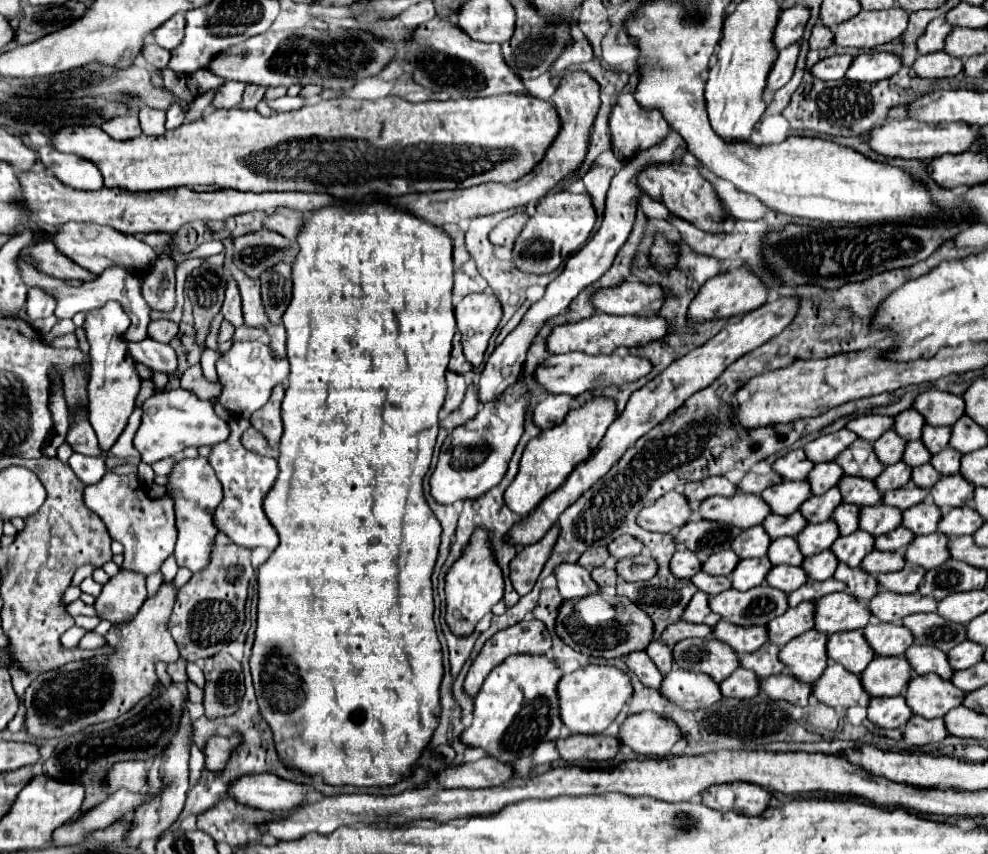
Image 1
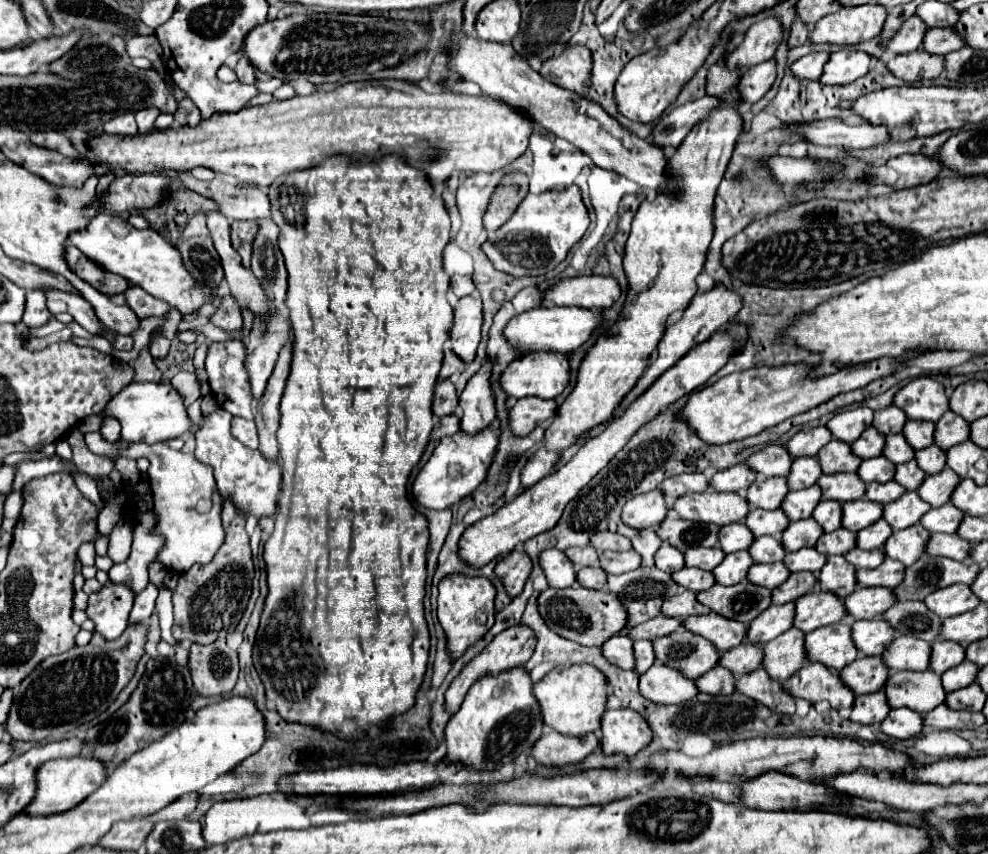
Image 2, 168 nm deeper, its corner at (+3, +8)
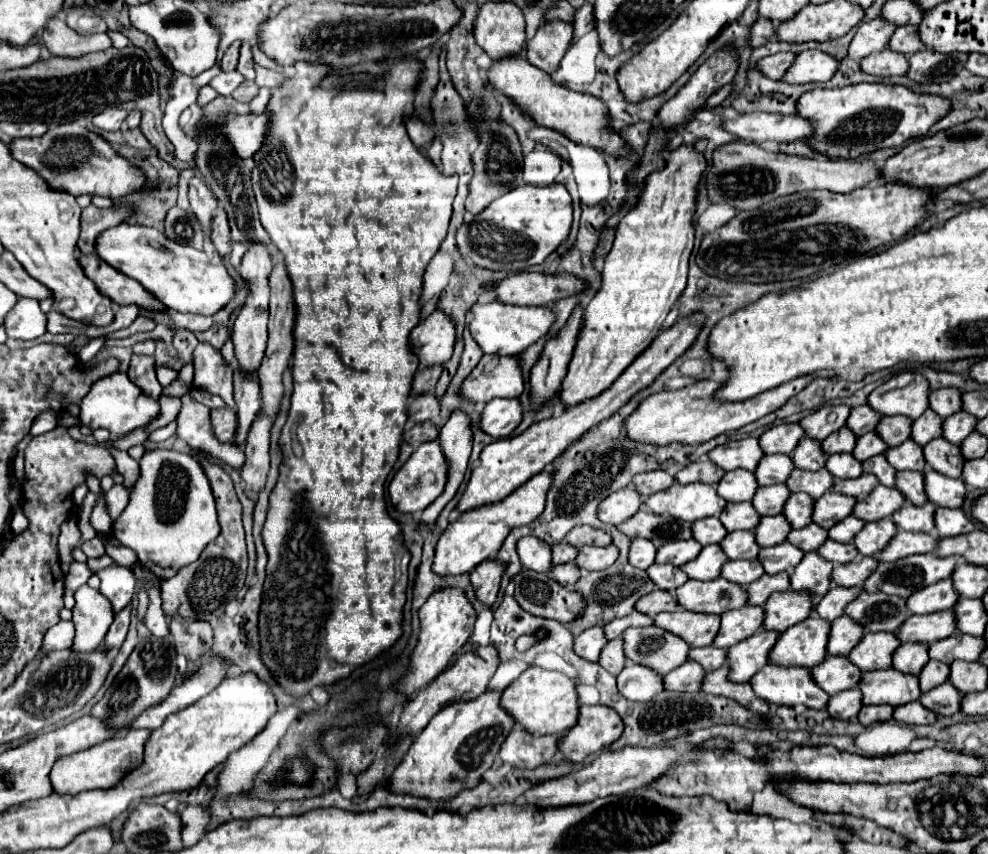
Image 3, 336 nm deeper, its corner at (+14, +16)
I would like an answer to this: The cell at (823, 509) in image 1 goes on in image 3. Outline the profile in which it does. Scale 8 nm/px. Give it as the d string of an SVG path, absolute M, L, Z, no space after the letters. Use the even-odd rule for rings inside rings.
M784 484L758 488L754 498L752 498L752 506L756 508L756 512L760 516L776 516L782 512L782 506L784 506L788 496L790 496L790 492Z

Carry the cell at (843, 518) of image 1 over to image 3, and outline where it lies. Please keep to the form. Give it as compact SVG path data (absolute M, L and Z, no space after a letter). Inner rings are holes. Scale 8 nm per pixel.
M804 492L790 494L784 504L782 516L786 516L786 520L788 520L788 524L792 524L792 528L804 528L806 524L812 522L810 520L812 504L814 504L814 500Z

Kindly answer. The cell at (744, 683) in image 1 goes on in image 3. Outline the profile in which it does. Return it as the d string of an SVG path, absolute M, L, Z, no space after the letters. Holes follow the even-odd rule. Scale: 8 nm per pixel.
M688 660L680 668L662 676L662 684L664 684L664 690L698 692L702 678L704 678L704 670L700 668L700 664L694 664L692 660Z

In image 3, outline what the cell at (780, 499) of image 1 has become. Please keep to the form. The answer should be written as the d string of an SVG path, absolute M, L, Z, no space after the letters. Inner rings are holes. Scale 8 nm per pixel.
M732 470L722 476L716 492L726 502L744 502L744 500L752 500L756 488L758 488L758 484L756 484L756 478L752 472Z

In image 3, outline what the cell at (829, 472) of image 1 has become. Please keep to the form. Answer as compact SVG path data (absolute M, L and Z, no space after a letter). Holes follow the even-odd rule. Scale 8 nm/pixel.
M772 454L772 456L760 458L760 464L756 466L754 476L758 480L758 486L772 486L772 484L782 484L792 470L794 470L794 464L790 456Z

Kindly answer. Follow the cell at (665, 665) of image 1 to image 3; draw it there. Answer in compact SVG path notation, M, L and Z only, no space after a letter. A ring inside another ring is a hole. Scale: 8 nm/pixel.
M616 638L616 640L610 640L604 650L600 652L600 660L598 664L602 668L606 668L612 676L618 676L618 672L626 666L626 656L624 656L624 650L622 650L622 640Z

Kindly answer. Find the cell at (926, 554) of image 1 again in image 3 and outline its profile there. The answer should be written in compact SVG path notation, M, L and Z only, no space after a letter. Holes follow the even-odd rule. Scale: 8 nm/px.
M890 518L878 522L866 522L864 528L856 534L854 546L862 556L874 556L888 544L888 540L892 540L894 534L896 524L892 524Z

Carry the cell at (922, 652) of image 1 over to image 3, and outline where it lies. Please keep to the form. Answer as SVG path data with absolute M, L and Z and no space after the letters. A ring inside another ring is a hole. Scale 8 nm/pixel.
M868 632L850 650L848 658L856 664L862 672L870 672L876 668L890 668L892 666L892 652L900 646L898 638L892 632Z

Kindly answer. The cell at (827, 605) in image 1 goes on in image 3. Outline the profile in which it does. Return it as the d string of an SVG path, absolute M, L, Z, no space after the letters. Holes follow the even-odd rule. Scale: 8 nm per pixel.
M776 592L764 604L764 630L784 632L802 622L814 612L812 596L808 592Z

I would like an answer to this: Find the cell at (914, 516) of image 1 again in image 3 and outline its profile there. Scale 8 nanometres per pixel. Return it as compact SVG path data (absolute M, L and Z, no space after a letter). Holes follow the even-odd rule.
M876 486L866 498L860 498L852 510L852 516L864 522L876 522L892 516L894 510L904 506L904 496L896 488Z

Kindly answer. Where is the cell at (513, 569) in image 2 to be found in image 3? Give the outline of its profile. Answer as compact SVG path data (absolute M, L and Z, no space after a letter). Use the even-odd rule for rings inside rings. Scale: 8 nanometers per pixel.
M490 558L488 562L482 562L470 572L470 584L474 586L476 598L488 608L492 608L492 604L496 602L502 572L504 572L504 564L494 558Z

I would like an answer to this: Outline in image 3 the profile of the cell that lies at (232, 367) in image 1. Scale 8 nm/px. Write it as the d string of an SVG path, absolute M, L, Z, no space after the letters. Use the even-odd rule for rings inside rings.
M198 344L194 352L194 388L216 394L234 408L232 368L224 362L222 354L208 344Z

